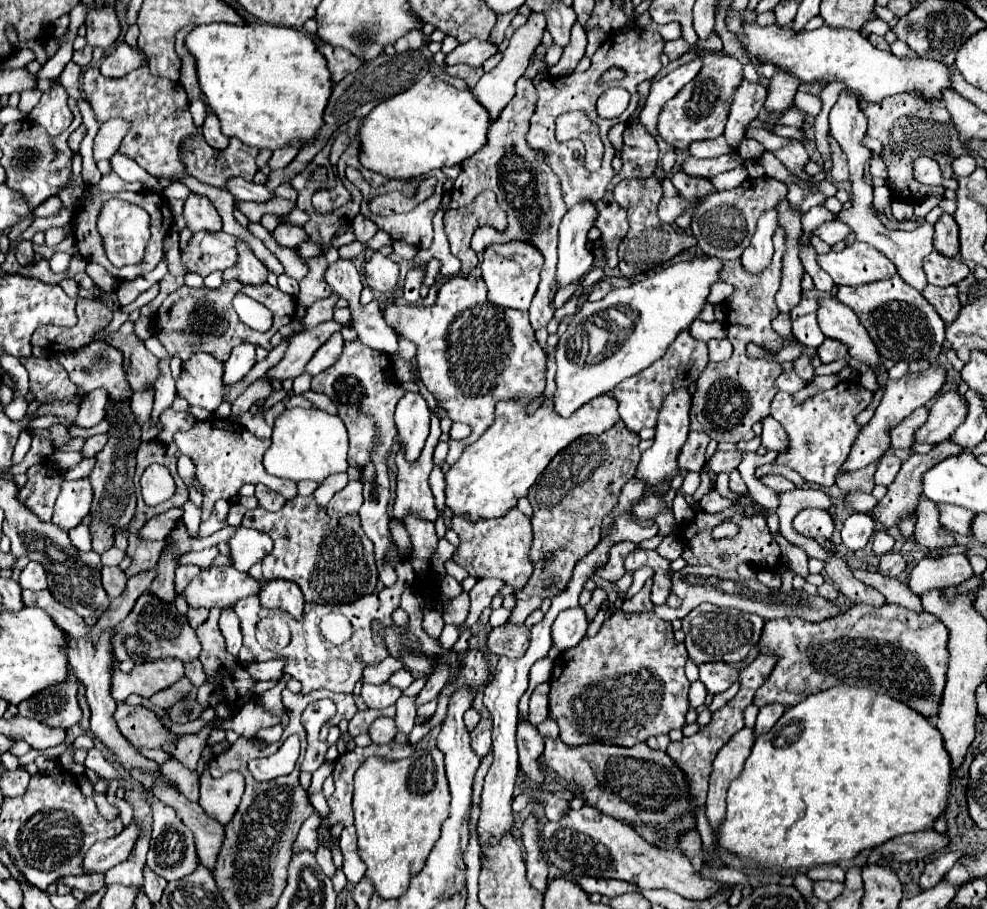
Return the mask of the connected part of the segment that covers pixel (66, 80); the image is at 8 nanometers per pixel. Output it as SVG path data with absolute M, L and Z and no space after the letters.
M73 61L67 63L67 67L61 73L61 85L65 87L65 91L73 99L79 99L81 97L81 91L79 91L79 73L81 73L81 69Z

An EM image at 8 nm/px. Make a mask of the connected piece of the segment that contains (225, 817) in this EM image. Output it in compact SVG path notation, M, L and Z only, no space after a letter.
M205 769L201 773L199 805L209 817L221 825L227 825L233 819L237 805L241 803L244 790L245 779L242 774L230 772L219 779L213 779Z

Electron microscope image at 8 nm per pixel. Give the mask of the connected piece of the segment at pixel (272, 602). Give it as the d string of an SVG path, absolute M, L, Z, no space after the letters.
M285 579L265 581L265 585L261 585L261 591L257 597L263 607L283 609L283 611L291 613L293 617L301 619L305 599L303 599L301 589L293 581L285 581Z

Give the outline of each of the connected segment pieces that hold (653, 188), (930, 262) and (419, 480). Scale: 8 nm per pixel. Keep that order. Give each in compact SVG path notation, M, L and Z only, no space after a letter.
M657 177L647 179L625 179L615 189L615 201L621 207L627 207L629 213L629 233L619 245L619 271L625 277L633 277L645 271L651 271L669 259L673 259L677 253L689 249L695 245L695 239L691 235L677 235L675 229L667 223L661 223L657 217L657 203L663 197L661 183Z
M937 251L929 253L923 259L923 271L927 275L927 281L937 287L949 287L963 281L971 271L959 257L945 257Z
M431 415L431 433L427 437L427 443L425 443L425 449L423 449L421 457L417 461L413 461L413 465L409 465L409 461L405 461L405 457L401 457L401 451L397 453L397 459L395 459L395 463L397 463L397 497L395 497L395 505L393 505L393 519L397 519L399 523L405 523L405 517L409 513L417 515L423 521L433 521L433 523L439 517L439 513L435 509L435 503L433 503L431 487L427 483L429 473L433 469L433 449L439 443L439 435L441 435L439 417Z

